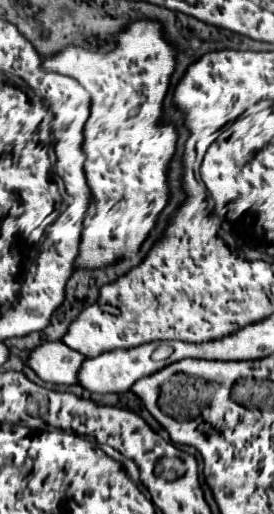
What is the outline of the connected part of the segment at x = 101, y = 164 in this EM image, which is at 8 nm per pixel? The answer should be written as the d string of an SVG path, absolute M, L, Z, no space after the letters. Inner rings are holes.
M152 20L132 22L122 34L118 34L118 48L110 54L92 54L84 48L68 46L60 54L46 58L44 68L50 72L62 72L72 76L92 94L90 118L84 130L84 152L86 152L86 178L94 196L94 208L88 212L88 222L82 232L80 254L76 268L100 268L112 264L122 256L130 256L140 248L144 238L150 234L156 216L164 210L168 198L168 162L176 146L176 130L166 124L160 126L160 106L168 90L170 76L174 72L174 48L162 38L162 26Z

